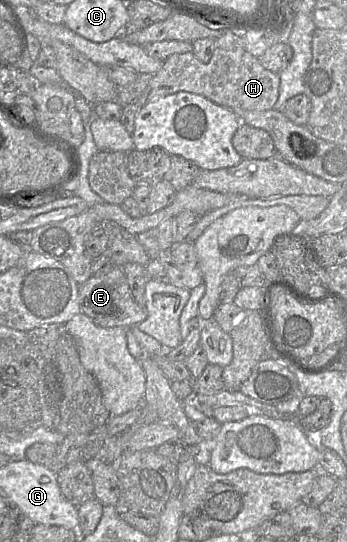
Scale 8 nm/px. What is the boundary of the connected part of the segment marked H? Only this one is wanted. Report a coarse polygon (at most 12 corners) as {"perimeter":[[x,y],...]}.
{"perimeter":[[226,30],[207,64],[169,56],[134,102],[185,91],[231,110],[274,107],[279,73]]}

